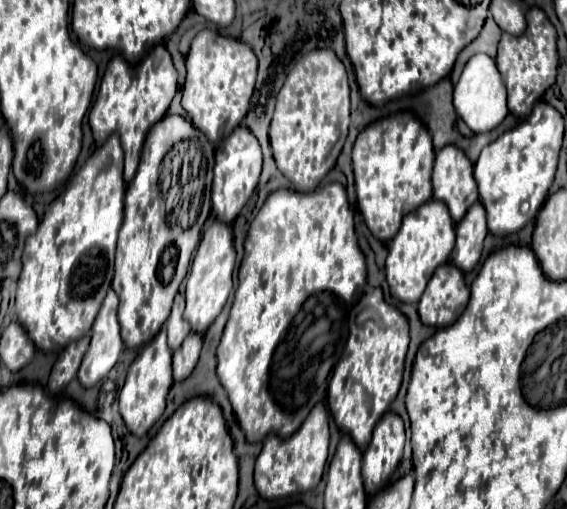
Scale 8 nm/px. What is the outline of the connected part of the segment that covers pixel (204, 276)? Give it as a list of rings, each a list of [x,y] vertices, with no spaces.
[[[213,221],[211,225],[205,227],[201,243],[197,247],[197,253],[191,263],[191,271],[187,277],[187,287],[185,287],[185,319],[191,323],[191,331],[195,333],[205,333],[207,327],[215,321],[215,317],[221,313],[223,305],[227,303],[227,297],[233,289],[233,267],[235,267],[235,249],[233,249],[233,231],[227,223],[223,221]]]

